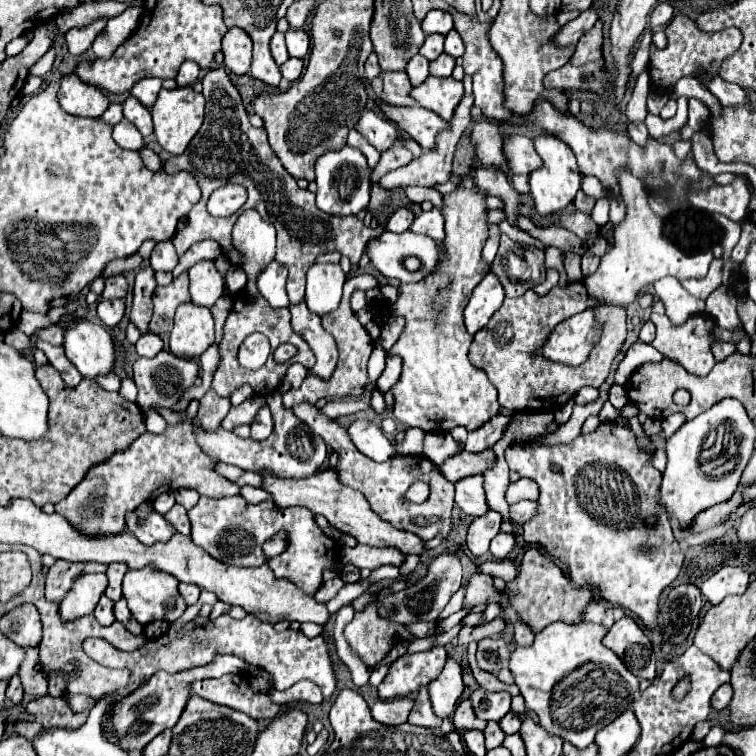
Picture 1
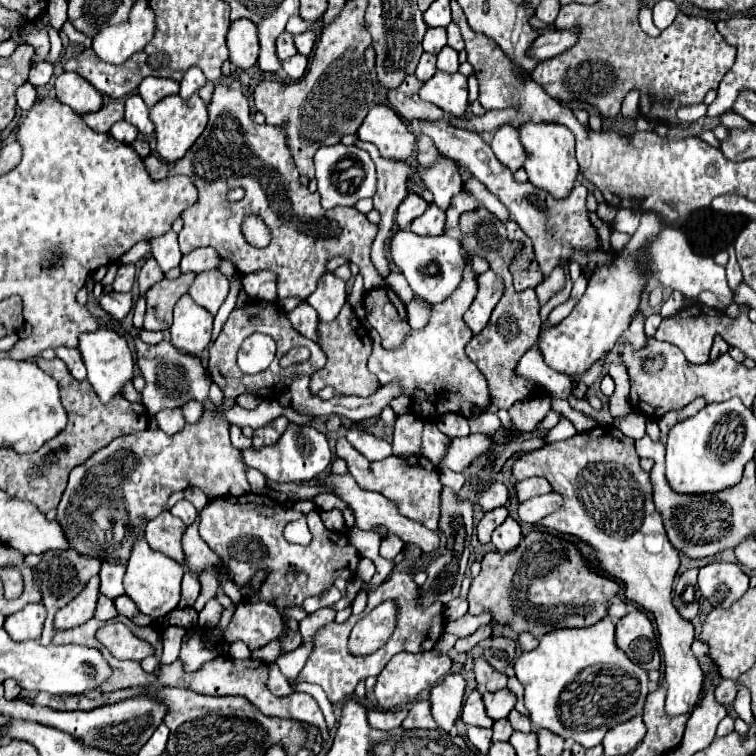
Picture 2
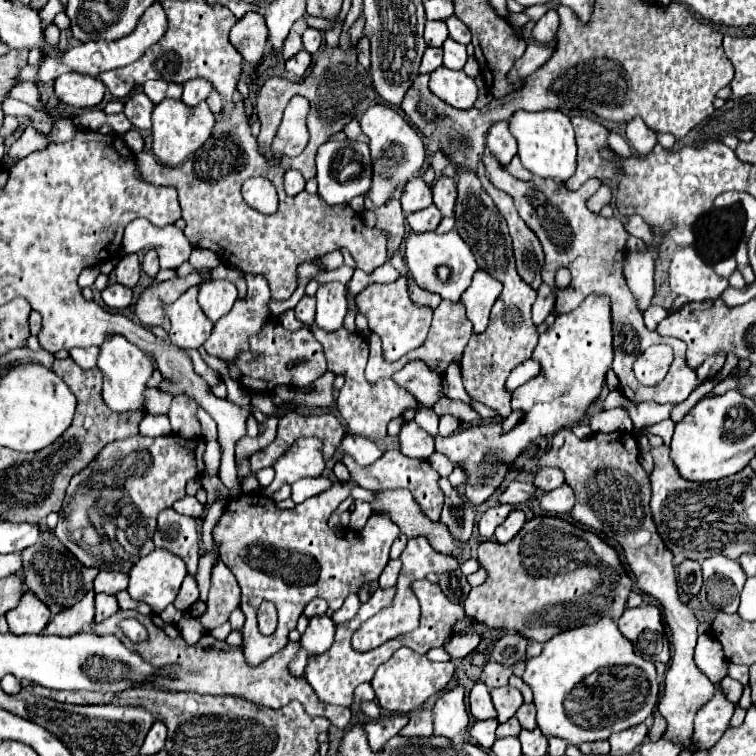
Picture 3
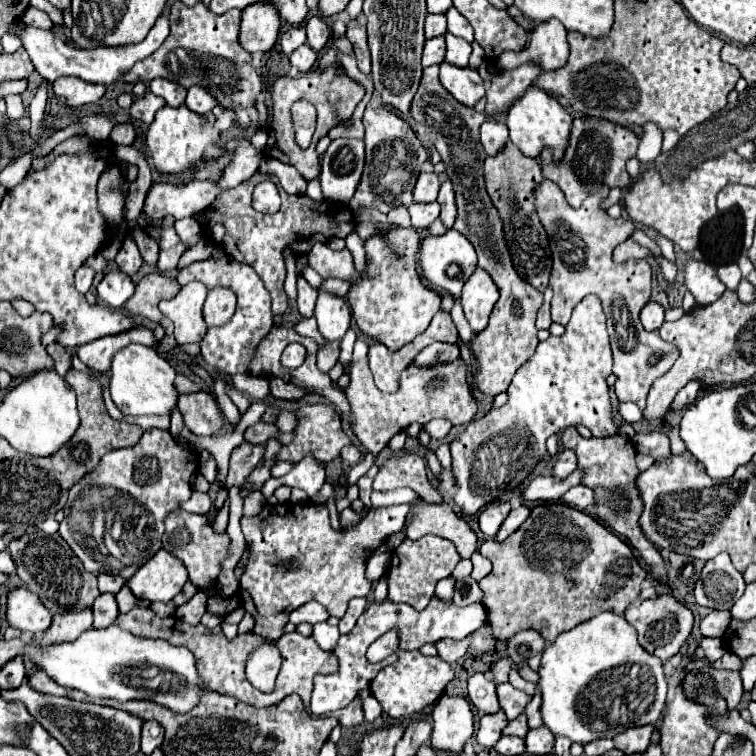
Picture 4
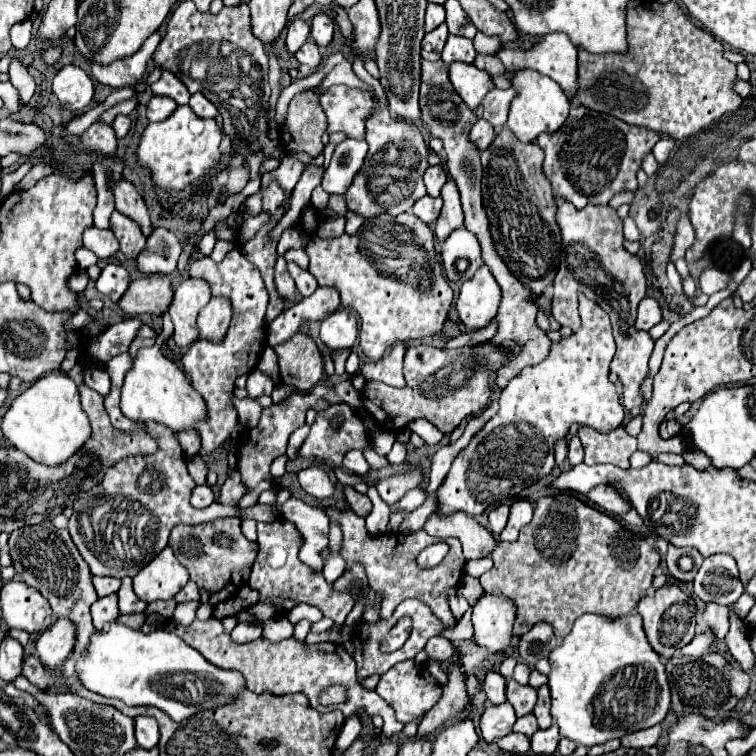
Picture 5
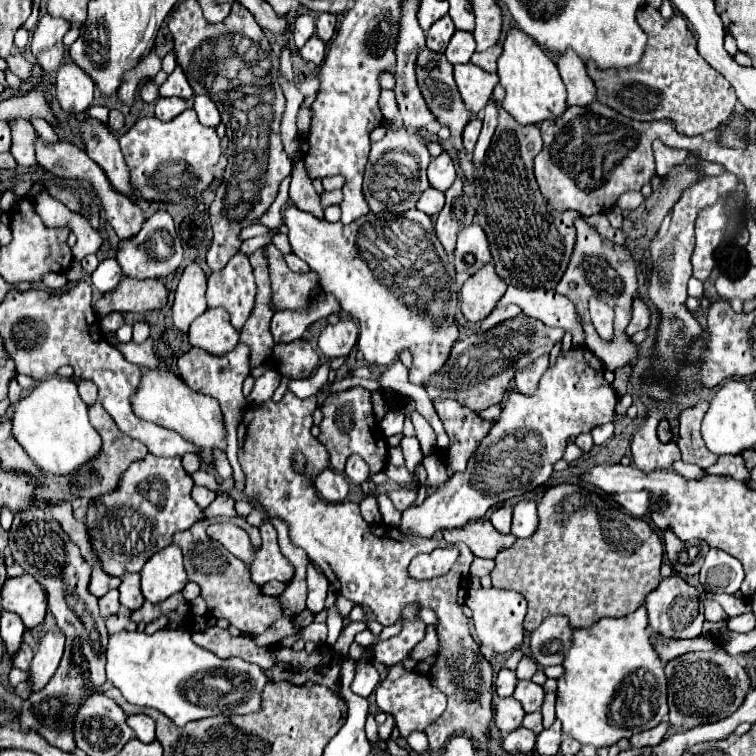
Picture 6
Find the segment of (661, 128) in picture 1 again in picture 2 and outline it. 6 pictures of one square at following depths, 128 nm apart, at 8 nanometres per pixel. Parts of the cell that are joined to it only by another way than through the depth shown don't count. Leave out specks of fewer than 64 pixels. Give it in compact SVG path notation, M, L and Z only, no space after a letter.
M696 104L696 106L690 106L690 108L680 108L678 114L676 114L676 120L678 122L694 122L698 118L704 118L706 112L708 112L706 104Z

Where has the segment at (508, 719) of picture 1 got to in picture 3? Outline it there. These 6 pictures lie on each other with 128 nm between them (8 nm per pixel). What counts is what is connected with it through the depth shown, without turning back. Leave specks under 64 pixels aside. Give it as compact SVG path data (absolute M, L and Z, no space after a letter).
M524 704L524 706L516 712L516 718L518 718L518 722L520 722L522 728L534 730L534 728L536 728L536 706L534 706L534 704Z

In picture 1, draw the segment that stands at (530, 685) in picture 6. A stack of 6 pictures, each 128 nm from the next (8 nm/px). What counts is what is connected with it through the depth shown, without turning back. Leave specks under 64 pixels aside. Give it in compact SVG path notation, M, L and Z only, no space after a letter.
M482 688L474 690L472 696L472 706L474 706L474 712L476 716L480 716L482 720L494 720L498 722L502 716L506 716L510 712L510 702L512 702L512 696L508 692L486 692Z

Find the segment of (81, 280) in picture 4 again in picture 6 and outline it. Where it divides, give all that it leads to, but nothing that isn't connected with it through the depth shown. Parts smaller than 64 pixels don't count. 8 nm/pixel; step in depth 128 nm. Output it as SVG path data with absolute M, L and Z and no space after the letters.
M62 272L62 274L44 274L42 276L42 282L44 282L44 286L46 288L50 288L50 290L58 290L58 288L62 288L66 282L68 282L68 278L66 278L66 274Z

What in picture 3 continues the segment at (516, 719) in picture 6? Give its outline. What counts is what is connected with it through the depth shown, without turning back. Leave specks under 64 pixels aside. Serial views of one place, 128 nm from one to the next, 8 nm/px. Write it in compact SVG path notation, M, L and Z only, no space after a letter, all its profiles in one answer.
M492 718L492 720L482 720L482 722L474 722L470 726L470 736L476 740L478 746L490 750L494 740L496 740L496 728L498 728L498 720Z

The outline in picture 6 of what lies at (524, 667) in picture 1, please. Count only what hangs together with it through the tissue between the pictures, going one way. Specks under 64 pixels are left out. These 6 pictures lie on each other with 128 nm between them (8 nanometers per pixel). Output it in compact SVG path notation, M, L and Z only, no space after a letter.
M644 604L624 618L604 618L590 628L578 628L574 632L574 644L566 652L566 674L558 678L556 716L562 722L562 730L580 744L592 744L596 748L612 746L620 738L630 738L636 732L650 730L660 724L668 714L666 704L666 678L664 666L648 640L648 612Z

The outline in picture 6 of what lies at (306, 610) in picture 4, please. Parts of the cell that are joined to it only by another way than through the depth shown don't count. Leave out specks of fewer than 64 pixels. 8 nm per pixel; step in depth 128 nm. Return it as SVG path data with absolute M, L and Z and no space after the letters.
M310 559L306 572L306 582L306 608L308 608L312 614L316 614L316 612L320 612L320 610L324 609L324 602L326 602L326 600L322 600L322 596L324 596L324 590L328 590L330 582L326 576L324 576L322 569Z

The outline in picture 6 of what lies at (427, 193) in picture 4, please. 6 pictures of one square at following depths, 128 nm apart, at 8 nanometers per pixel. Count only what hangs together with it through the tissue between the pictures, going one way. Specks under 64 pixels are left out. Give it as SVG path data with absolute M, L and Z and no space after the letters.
M442 152L440 156L432 158L432 162L428 166L428 180L430 180L430 186L434 186L442 192L456 180L456 168L454 168L454 162L448 156L448 152Z

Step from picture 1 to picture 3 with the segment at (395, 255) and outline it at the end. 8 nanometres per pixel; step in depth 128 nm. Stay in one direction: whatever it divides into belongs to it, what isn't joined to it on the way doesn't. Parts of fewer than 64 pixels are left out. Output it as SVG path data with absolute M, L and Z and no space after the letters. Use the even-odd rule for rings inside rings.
M450 230L448 234L436 234L436 232L424 232L424 234L408 234L406 242L404 242L406 250L404 250L404 258L406 258L406 264L412 272L412 278L414 282L424 288L424 290L430 290L430 292L436 292L440 294L444 300L452 300L452 302L458 302L462 292L470 286L470 280L472 280L472 274L478 270L478 264L474 260L474 254L472 250L468 248L468 244L458 236L456 230ZM438 266L448 266L450 268L450 278L446 282L440 282L438 280L438 274L436 274L436 268Z

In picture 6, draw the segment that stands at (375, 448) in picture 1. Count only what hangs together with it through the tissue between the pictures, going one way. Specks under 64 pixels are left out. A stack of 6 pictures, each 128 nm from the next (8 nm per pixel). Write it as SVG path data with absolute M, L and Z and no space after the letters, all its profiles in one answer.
M350 456L346 462L346 476L352 484L362 484L368 480L370 470L368 464L364 464L364 460L360 456Z

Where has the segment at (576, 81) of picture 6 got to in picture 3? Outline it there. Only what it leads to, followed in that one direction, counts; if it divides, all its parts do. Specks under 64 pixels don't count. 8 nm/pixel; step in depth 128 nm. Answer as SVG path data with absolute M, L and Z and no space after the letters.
M552 8L548 10L534 26L532 30L532 36L538 44L548 44L552 46L556 42L556 32L558 32L558 26L560 26L560 18L558 18L558 12Z

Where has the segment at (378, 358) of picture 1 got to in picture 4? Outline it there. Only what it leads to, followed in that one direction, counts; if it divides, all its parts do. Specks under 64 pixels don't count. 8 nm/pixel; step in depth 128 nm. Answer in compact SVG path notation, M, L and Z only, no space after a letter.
M388 224L386 232L368 238L364 242L364 248L366 268L362 272L354 268L354 260L348 248L332 250L326 244L314 244L306 256L308 264L322 278L340 278L350 282L348 304L360 332L374 342L382 342L388 348L398 350L428 328L430 320L440 310L442 296L420 280L420 270L416 266L416 252L420 252L420 234L412 226L402 228Z

